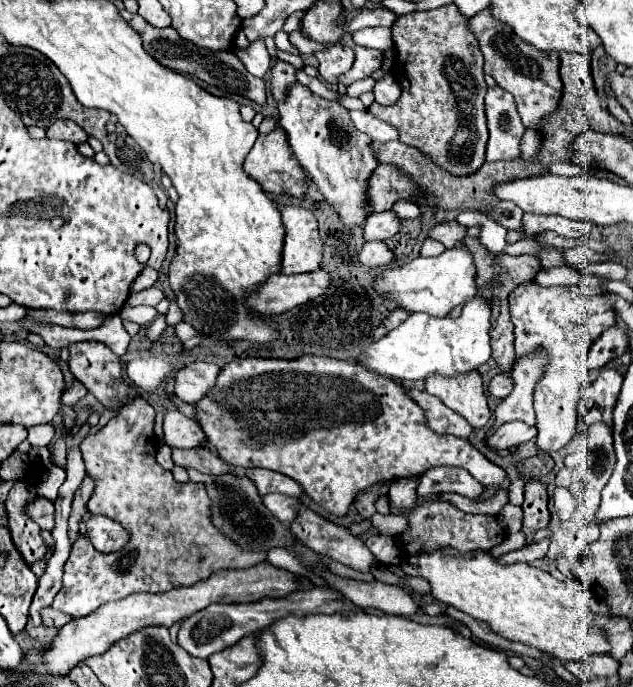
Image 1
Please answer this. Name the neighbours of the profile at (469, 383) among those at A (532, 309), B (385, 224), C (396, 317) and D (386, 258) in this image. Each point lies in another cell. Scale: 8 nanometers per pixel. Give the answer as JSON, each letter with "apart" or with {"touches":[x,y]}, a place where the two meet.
{"A":"apart","B":"apart","C":"apart","D":"apart"}

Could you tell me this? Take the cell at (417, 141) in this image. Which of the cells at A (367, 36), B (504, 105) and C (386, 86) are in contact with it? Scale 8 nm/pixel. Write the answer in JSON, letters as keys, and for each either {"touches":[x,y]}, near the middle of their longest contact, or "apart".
{"A":{"touches":[391,38]},"B":{"touches":[486,125]},"C":{"touches":[399,95]}}

